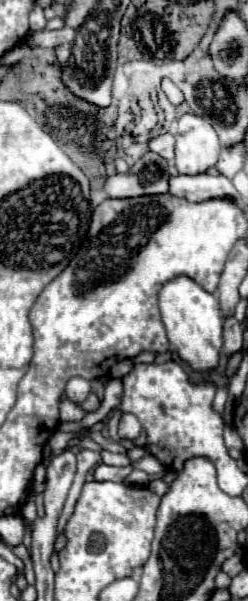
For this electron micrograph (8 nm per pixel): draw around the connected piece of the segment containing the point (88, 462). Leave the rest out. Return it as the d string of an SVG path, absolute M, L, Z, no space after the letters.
M88 449L80 451L76 455L76 459L77 459L76 475L72 487L70 488L70 491L68 493L66 502L64 504L62 514L59 517L56 536L60 535L60 533L63 532L67 521L73 514L75 504L81 494L82 487L85 483L85 479L88 472L102 461L99 452Z

